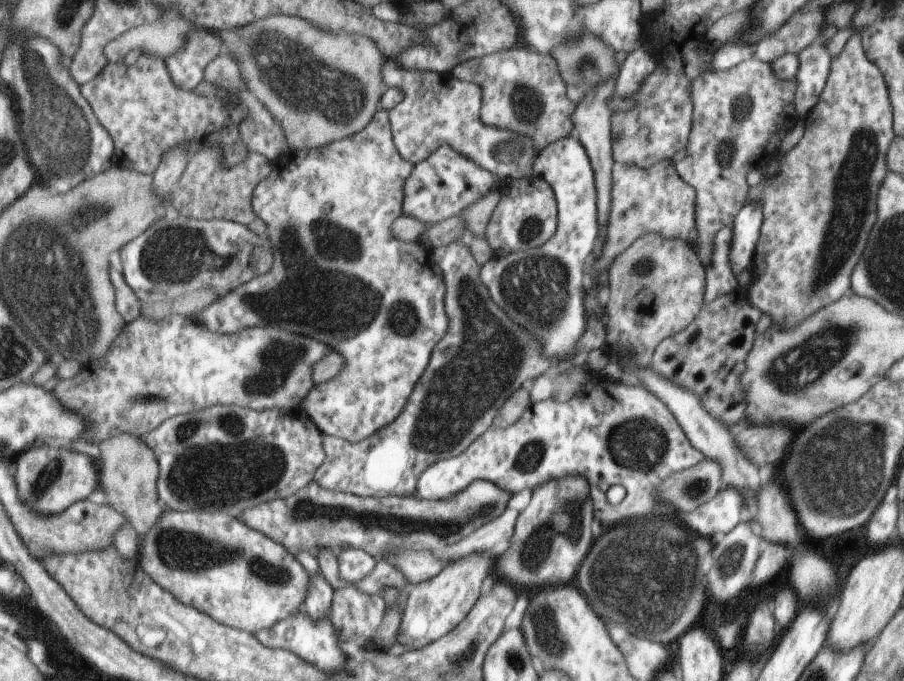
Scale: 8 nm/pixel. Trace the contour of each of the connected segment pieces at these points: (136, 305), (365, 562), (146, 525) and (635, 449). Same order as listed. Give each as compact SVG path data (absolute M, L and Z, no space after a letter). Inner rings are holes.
M116 251L114 254L114 276L116 290L117 290L117 304L118 310L125 315L128 323L132 321L137 321L142 314L142 302L140 302L141 297L134 292L134 287L130 286L126 276L124 276L124 264L122 264L122 253L121 251Z
M347 549L340 557L341 578L346 583L358 583L373 573L376 557L364 549Z
M123 433L100 444L103 456L100 458L101 484L107 492L109 505L124 514L137 530L140 545L150 530L161 520L165 505L161 500L161 465L156 452L144 437Z
M595 372L592 380L582 388L584 396L576 394L564 404L556 400L531 403L513 426L491 426L462 454L431 465L417 481L414 496L427 500L450 499L462 493L462 490L478 479L496 483L510 494L514 494L528 488L533 491L537 485L547 480L561 479L568 475L584 475L591 486L593 502L598 502L598 520L602 520L602 524L616 524L624 518L642 518L646 512L654 512L658 506L666 506L662 504L662 499L657 493L665 479L692 469L706 458L705 454L692 444L673 411L652 391L642 386L606 383L600 373ZM614 485L621 485L627 491L626 497L618 506L609 504L606 497L607 491Z

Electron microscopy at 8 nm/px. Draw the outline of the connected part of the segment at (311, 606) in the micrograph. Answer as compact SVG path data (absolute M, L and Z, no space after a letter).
M319 570L319 573L311 578L309 597L304 610L310 613L315 621L327 619L332 614L336 593L330 580Z

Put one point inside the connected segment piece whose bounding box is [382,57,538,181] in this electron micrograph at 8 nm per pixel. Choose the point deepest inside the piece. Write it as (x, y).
(438, 108)

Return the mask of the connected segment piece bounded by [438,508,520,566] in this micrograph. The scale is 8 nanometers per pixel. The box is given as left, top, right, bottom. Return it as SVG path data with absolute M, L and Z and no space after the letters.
M506 508L501 517L451 545L438 554L438 558L444 566L473 553L487 553L492 554L493 558L499 558L507 550L507 542L513 537L518 518L520 514L516 510Z

